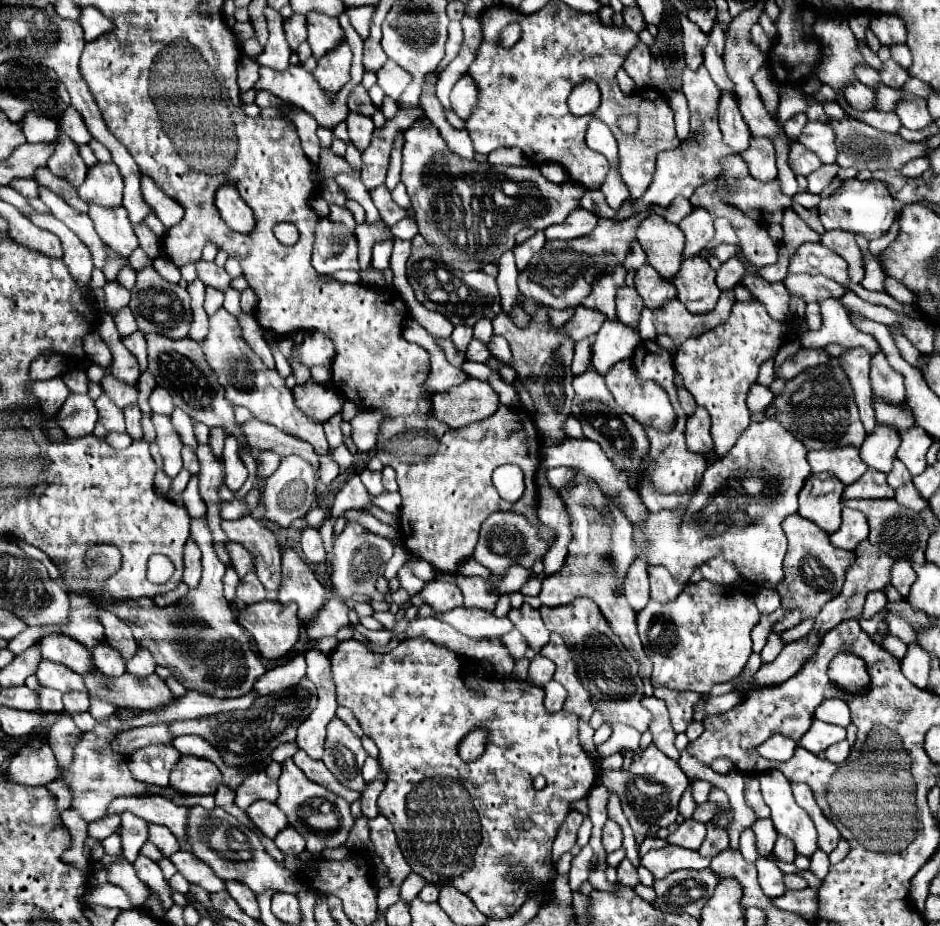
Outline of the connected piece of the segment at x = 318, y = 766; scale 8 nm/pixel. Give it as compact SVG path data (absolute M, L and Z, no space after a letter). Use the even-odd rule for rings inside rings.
M299 750L299 752L293 756L293 762L303 770L303 774L305 774L311 782L329 788L333 794L343 796L343 798L349 800L349 802L355 802L355 800L359 798L359 792L357 792L357 794L347 794L347 792L345 792L345 786L327 770L327 766L325 766L321 760L309 758L303 750Z

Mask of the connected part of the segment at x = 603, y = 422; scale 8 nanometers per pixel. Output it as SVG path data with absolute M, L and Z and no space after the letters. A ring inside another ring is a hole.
M587 370L585 374L577 376L573 380L575 388L575 400L573 400L573 416L581 422L583 432L589 440L595 440L601 444L603 452L615 462L617 468L625 470L629 476L631 488L635 488L637 480L637 468L641 462L641 456L645 456L645 448L649 448L649 440L643 432L643 426L629 414L625 414L621 408L617 408L613 396L609 394L603 376L597 376L597 372Z

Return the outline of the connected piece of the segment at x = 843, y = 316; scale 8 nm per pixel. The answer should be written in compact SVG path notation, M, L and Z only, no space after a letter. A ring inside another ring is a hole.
M819 300L819 310L821 310L821 320L823 326L817 332L801 334L801 346L803 348L823 348L831 342L843 344L847 348L857 348L863 346L871 354L877 352L879 344L873 340L873 336L857 330L851 326L847 308L837 304L837 300Z

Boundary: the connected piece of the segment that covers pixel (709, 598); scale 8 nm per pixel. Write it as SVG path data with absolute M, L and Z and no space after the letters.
M709 580L687 584L685 590L673 602L659 604L651 600L643 610L637 612L637 628L645 654L653 662L653 674L651 674L653 686L667 686L673 690L691 690L699 694L709 694L713 684L731 680L745 668L751 656L751 644L753 644L751 630L759 622L759 618L761 612L757 610L753 596L741 592L739 588L713 584Z

